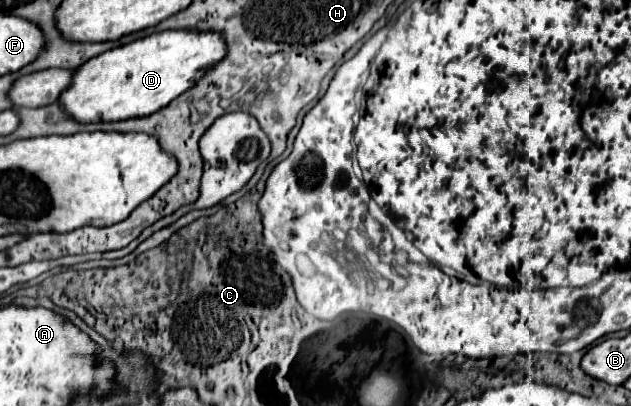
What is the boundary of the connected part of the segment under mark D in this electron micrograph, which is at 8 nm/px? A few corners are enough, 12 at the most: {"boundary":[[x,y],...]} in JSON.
{"boundary":[[161,31],[101,53],[59,99],[77,121],[147,117],[227,57]]}

